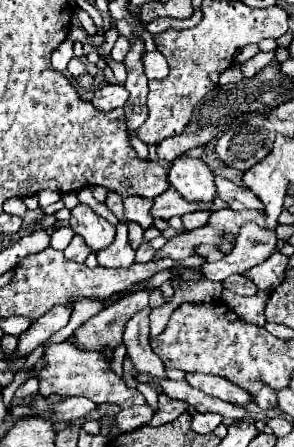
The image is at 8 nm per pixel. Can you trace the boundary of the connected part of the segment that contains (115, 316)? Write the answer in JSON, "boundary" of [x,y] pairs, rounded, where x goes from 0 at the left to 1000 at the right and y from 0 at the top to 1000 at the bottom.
{"boundary":[[[469,649],[449,658],[429,658],[395,680],[354,689],[340,702],[313,707],[299,720],[286,720],[259,743],[259,761],[293,774],[293,783],[347,783],[354,774],[395,779],[415,770],[415,747],[429,734],[429,720],[483,689],[503,685],[503,649]]]}

